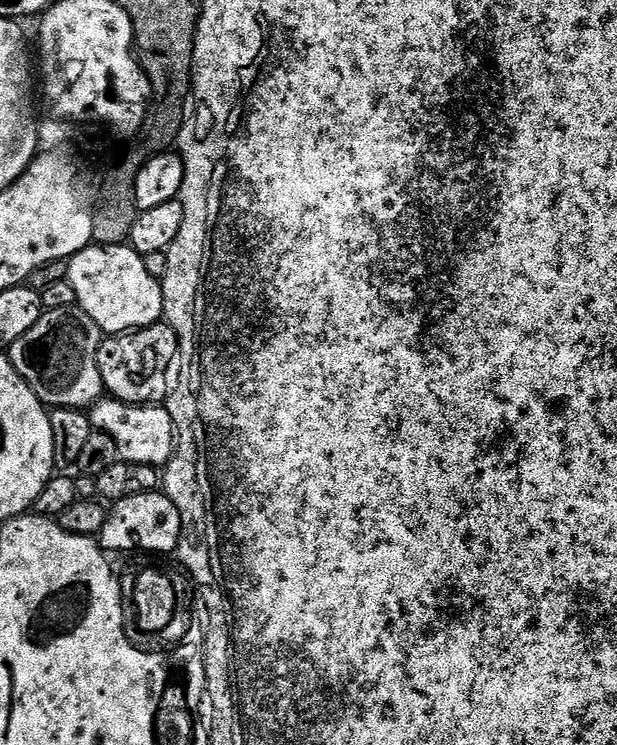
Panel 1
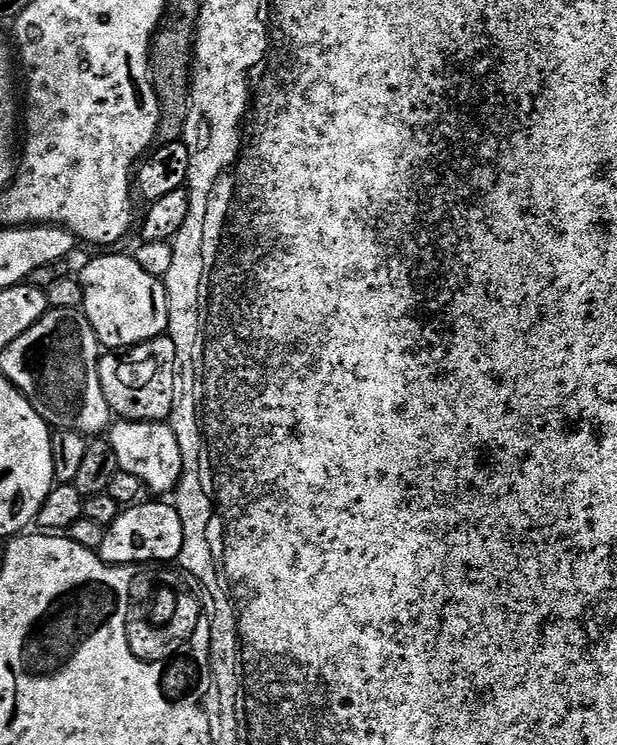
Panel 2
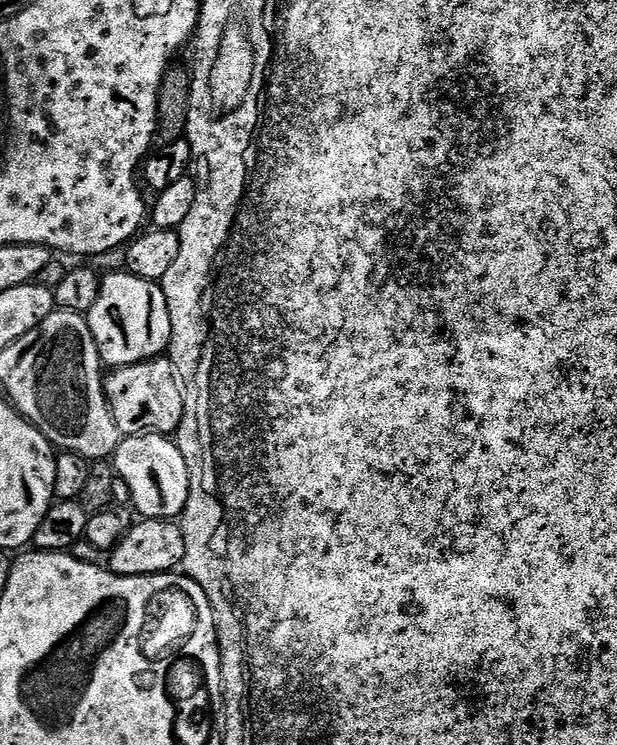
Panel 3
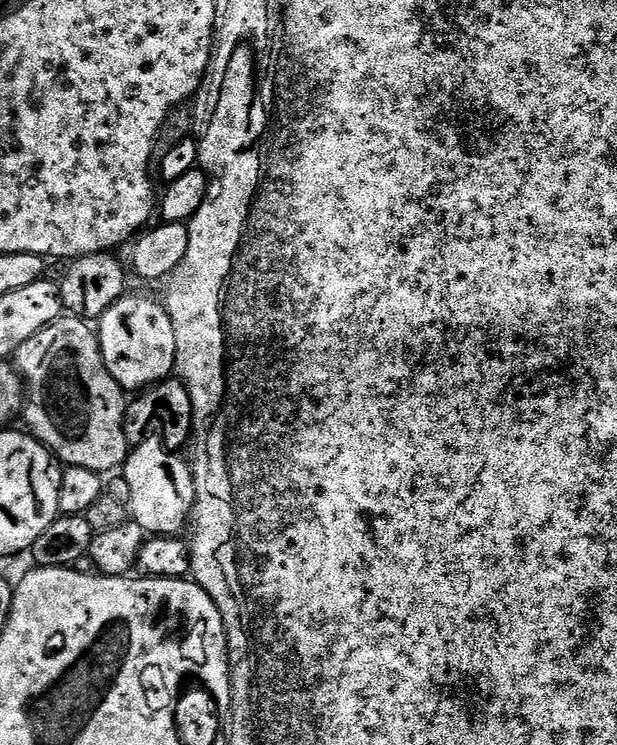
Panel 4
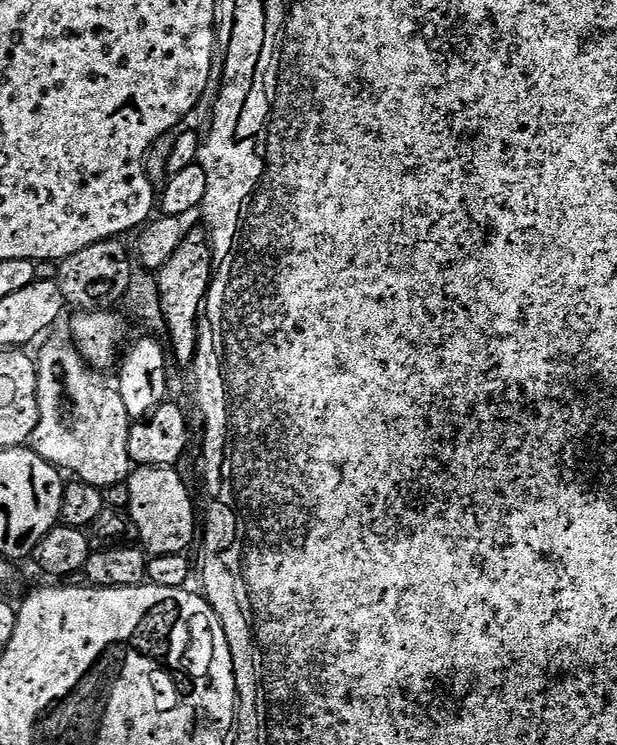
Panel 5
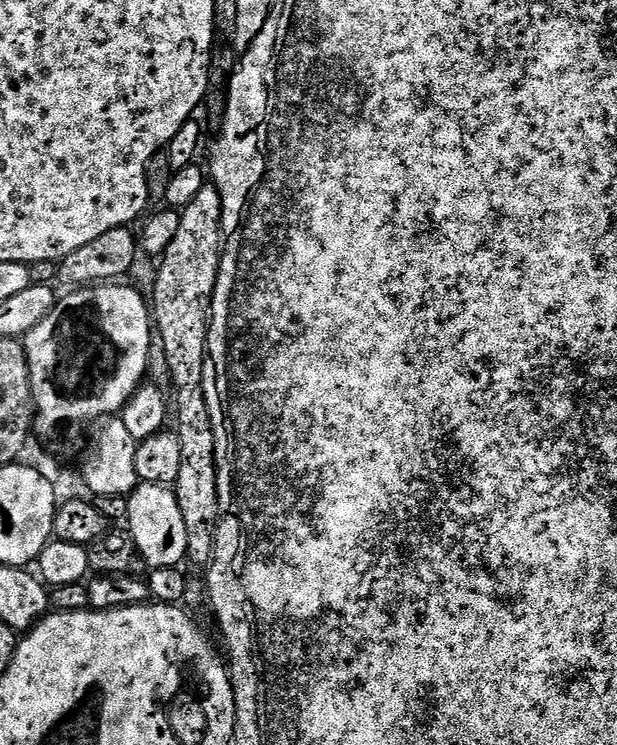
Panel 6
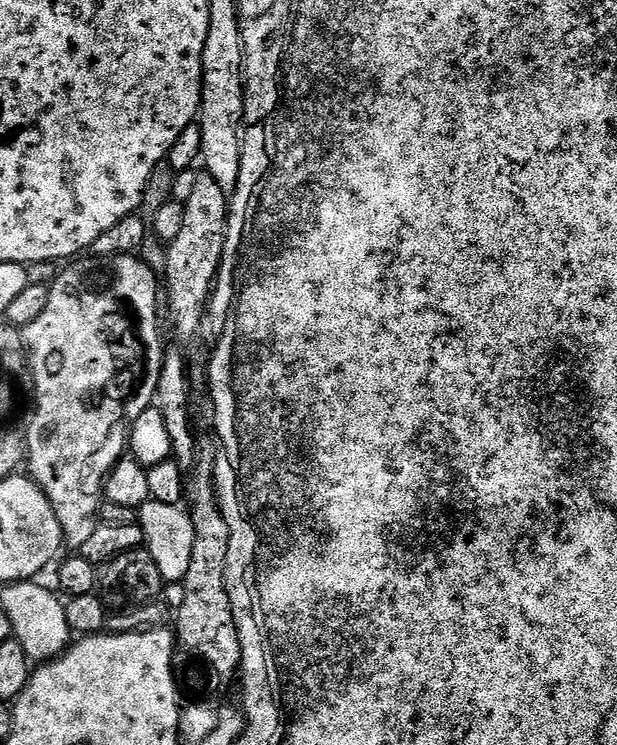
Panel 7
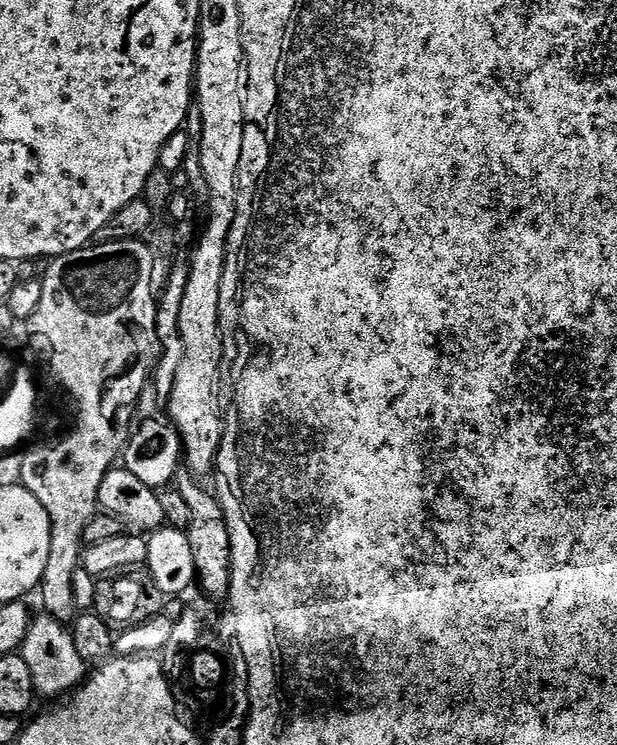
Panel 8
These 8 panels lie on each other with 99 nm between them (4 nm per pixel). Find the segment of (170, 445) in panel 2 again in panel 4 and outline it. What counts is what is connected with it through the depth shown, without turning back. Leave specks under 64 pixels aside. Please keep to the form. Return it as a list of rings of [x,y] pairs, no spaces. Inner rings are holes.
[[[153,438],[142,441],[129,451],[122,465],[123,472],[124,484],[128,487],[126,504],[130,509],[131,519],[136,521],[145,534],[151,534],[153,537],[175,537],[183,528],[185,531],[192,514],[192,504],[196,501],[189,461],[184,461],[180,454],[165,448],[159,440]]]

